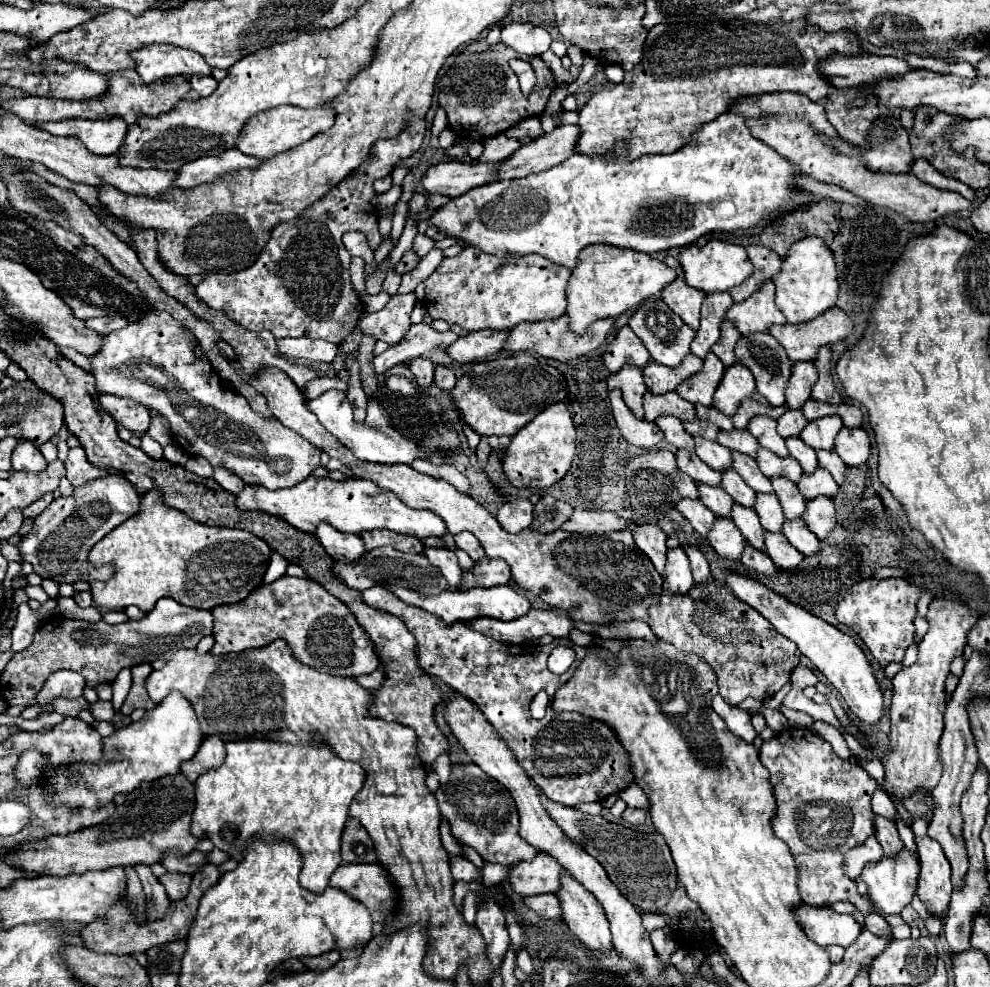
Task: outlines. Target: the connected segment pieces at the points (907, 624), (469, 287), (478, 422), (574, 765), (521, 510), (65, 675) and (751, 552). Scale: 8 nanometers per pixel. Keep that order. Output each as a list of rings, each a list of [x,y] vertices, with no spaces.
[[[888,578],[888,580],[862,580],[850,586],[844,598],[836,604],[834,612],[838,622],[852,628],[876,662],[886,668],[892,662],[902,662],[906,648],[912,644],[914,638],[914,616],[916,616],[916,602],[922,594],[920,586],[912,586],[902,578]]]
[[[466,246],[458,256],[444,258],[434,274],[424,282],[426,284],[426,310],[432,318],[442,318],[448,324],[458,324],[466,332],[472,330],[512,330],[520,322],[536,322],[536,320],[552,320],[560,318],[566,312],[566,284],[570,278],[570,270],[564,266],[556,266],[546,258],[524,256],[508,262],[500,262],[500,258],[492,258],[490,254],[482,254],[474,246]]]
[[[514,354],[510,358],[496,358],[476,362],[452,388],[452,402],[460,418],[480,436],[514,436],[536,414],[550,404],[566,398],[566,386],[558,370],[550,368],[546,360],[530,354]]]
[[[372,586],[370,590],[364,590],[362,596],[368,602],[368,606],[372,604],[378,610],[390,612],[406,624],[406,628],[418,640],[416,656],[418,656],[420,668],[426,674],[436,676],[442,682],[446,682],[452,690],[460,692],[462,696],[466,696],[468,700],[472,700],[480,708],[480,712],[488,718],[488,722],[508,742],[508,746],[514,752],[514,756],[518,758],[520,766],[536,782],[536,786],[542,790],[542,794],[548,796],[552,802],[562,804],[562,806],[576,806],[576,804],[582,804],[582,802],[602,802],[602,800],[606,800],[606,796],[624,790],[624,774],[630,774],[630,770],[626,766],[626,754],[624,754],[616,734],[606,724],[584,718],[582,714],[576,714],[576,712],[556,716],[556,714],[552,714],[550,708],[546,710],[544,720],[534,720],[530,716],[532,690],[536,690],[536,692],[544,690],[550,698],[554,698],[554,692],[564,682],[568,682],[570,676],[574,674],[574,664],[562,676],[556,676],[546,668],[546,658],[552,652],[552,648],[558,646],[558,644],[572,646],[572,642],[568,642],[566,638],[556,638],[552,644],[528,644],[528,646],[518,644],[518,646],[510,646],[510,644],[486,638],[484,634],[476,634],[464,622],[446,624],[442,618],[436,618],[436,616],[416,608],[416,606],[408,606],[408,604],[400,602],[392,592],[388,592],[384,586]]]
[[[512,500],[502,504],[496,514],[496,520],[506,532],[518,534],[532,524],[532,510],[534,506],[528,500]]]
[[[70,670],[54,672],[38,692],[38,706],[46,706],[56,698],[78,698],[84,690],[84,678]]]
[[[746,544],[746,550],[742,552],[742,564],[746,566],[746,568],[750,568],[750,570],[756,570],[756,572],[760,572],[760,574],[764,574],[764,576],[770,576],[770,574],[776,574],[776,566],[774,566],[774,562],[770,560],[770,556],[766,554],[766,552],[760,552],[760,550],[756,550],[754,546],[750,546],[750,544]]]

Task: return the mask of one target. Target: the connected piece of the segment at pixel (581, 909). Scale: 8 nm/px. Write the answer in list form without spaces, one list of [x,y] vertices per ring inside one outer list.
[[[566,870],[560,872],[560,890],[556,892],[562,906],[562,918],[568,928],[590,948],[608,952],[612,948],[612,936],[608,920],[600,902],[580,882],[576,882]]]

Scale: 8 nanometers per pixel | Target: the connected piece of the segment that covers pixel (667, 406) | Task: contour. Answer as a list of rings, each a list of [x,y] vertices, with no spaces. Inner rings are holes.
[[[646,390],[644,394],[644,418],[646,420],[654,420],[658,416],[676,416],[682,422],[690,422],[696,418],[694,412],[694,404],[690,404],[688,400],[680,398],[676,392],[668,392],[668,394],[652,394]]]

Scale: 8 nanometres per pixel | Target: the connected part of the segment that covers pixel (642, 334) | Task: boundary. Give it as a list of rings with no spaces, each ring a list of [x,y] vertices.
[[[648,298],[640,304],[640,308],[632,314],[632,318],[628,320],[628,326],[634,330],[634,334],[642,340],[642,344],[646,346],[646,350],[650,352],[652,360],[664,364],[664,366],[678,366],[680,360],[690,352],[690,342],[694,340],[694,330],[690,326],[686,326],[680,316],[676,316],[664,302],[662,298]]]

